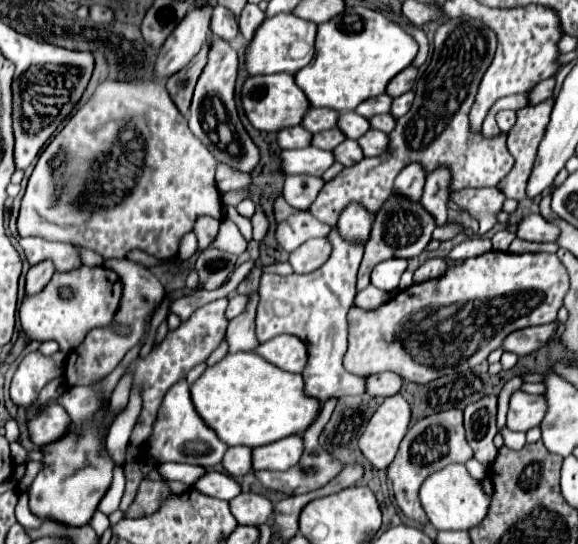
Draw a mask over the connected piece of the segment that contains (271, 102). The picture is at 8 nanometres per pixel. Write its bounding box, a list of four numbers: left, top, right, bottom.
[240,73,310,131]

